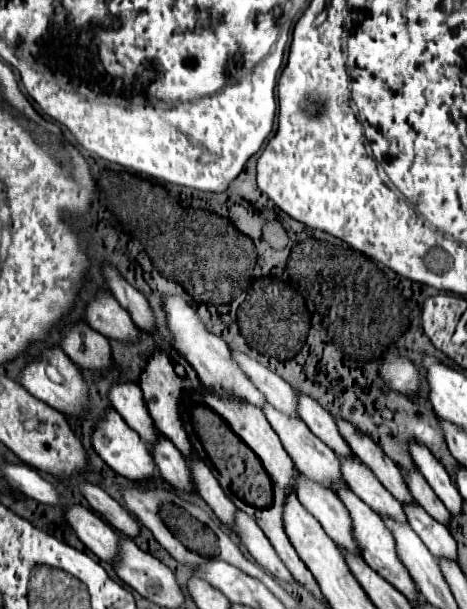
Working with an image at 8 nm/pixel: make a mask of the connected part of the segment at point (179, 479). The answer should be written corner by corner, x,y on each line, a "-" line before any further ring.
157,435
157,441
151,447
151,455
161,477
165,477
177,489
195,491
193,483
189,481
189,467
185,457
165,435

